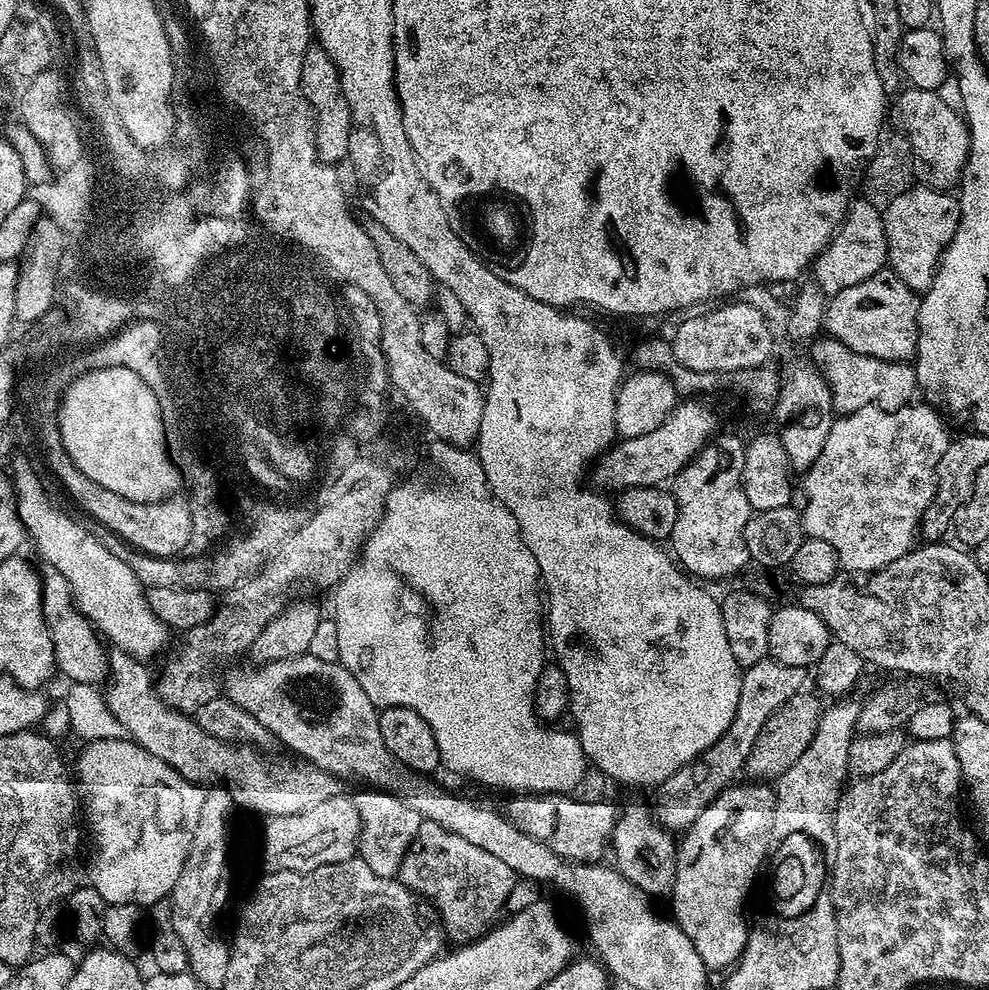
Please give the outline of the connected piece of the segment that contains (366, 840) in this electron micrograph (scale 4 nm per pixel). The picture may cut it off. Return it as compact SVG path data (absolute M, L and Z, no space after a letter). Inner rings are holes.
M368 790L353 795L351 800L360 819L360 839L358 841L358 859L366 862L370 870L379 876L391 877L397 871L404 849L416 836L422 822L420 816L399 796L387 790Z

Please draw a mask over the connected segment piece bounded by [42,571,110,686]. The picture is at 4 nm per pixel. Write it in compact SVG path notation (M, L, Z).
M49 571L42 584L44 593L44 617L52 631L54 642L54 658L59 675L65 676L65 681L73 684L103 685L109 679L108 658L109 649L101 639L92 624L80 613L76 601L72 599L72 588L62 578L62 574Z

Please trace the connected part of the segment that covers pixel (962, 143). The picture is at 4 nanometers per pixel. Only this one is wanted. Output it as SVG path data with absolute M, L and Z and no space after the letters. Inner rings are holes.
M911 86L905 87L905 92L901 94L900 101L896 108L900 111L900 120L904 123L904 132L908 135L908 144L912 147L910 152L910 168L921 185L928 188L936 188L940 192L948 192L959 185L963 175L964 166L968 163L968 148L972 145L972 137L968 134L968 125L961 113L955 108L946 106L942 102L939 91L931 92Z

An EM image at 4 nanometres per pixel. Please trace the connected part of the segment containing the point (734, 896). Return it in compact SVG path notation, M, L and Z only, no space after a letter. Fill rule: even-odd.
M748 782L752 784L733 783L718 793L711 804L707 804L698 814L698 818L683 833L684 841L679 841L676 850L676 881L672 887L670 903L674 922L694 942L694 950L702 958L704 967L709 970L724 968L728 970L735 965L744 953L750 931L749 921L744 921L744 899L764 864L764 855L769 854L770 832L774 792L767 783Z

